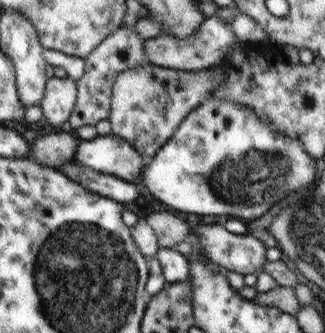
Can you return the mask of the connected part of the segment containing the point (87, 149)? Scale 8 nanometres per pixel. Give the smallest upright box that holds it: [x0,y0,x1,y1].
[72,134,148,182]

